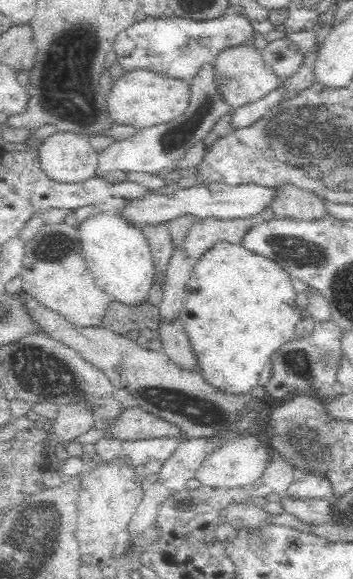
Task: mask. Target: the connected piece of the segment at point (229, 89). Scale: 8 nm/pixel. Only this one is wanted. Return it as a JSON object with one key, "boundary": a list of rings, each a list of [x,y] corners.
{"boundary":[[[238,45],[232,49],[226,49],[217,56],[213,63],[217,69],[220,91],[233,109],[258,101],[280,89],[282,81],[280,76],[263,60],[260,51],[252,47]]]}

